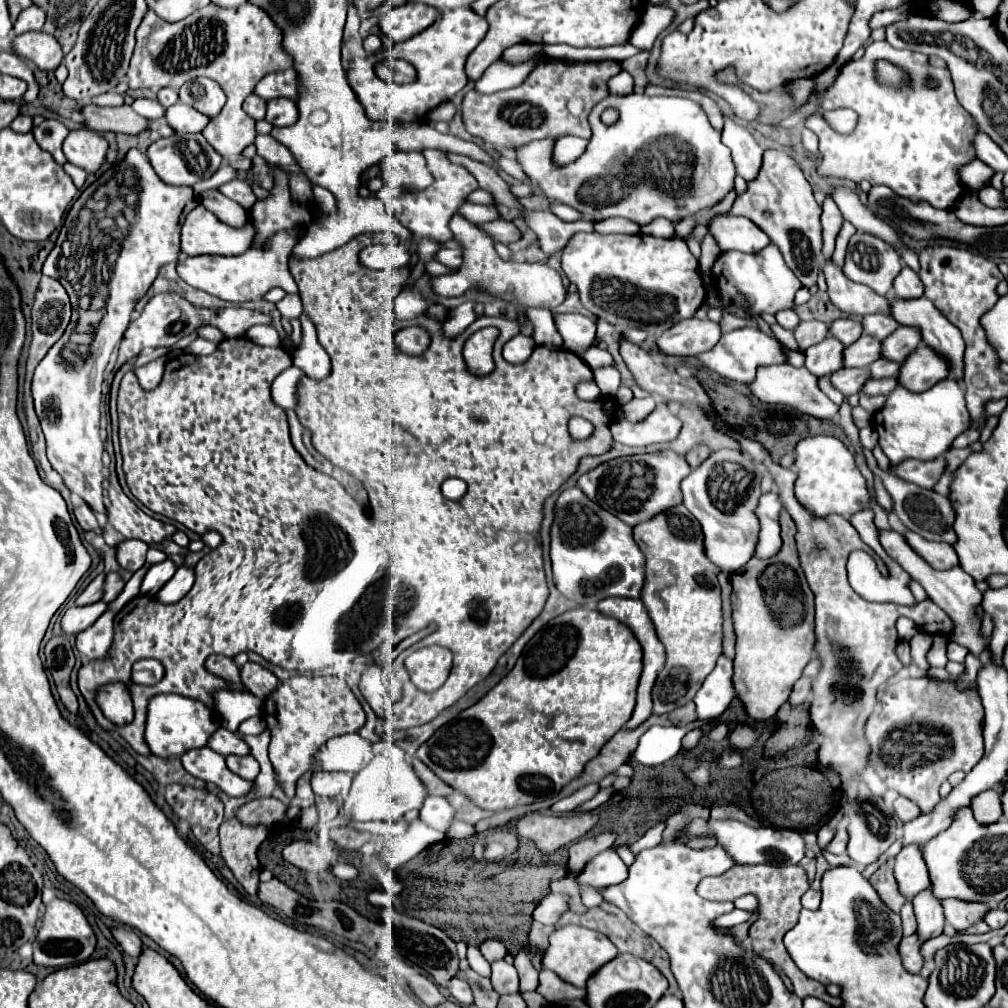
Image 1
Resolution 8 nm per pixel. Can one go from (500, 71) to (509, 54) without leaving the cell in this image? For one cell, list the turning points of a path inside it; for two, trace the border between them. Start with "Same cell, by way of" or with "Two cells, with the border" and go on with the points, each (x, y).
Two cells, with the border (502, 57), (505, 60), (508, 60), (508, 63), (522, 63), (529, 61), (534, 57), (534, 55), (543, 51)

